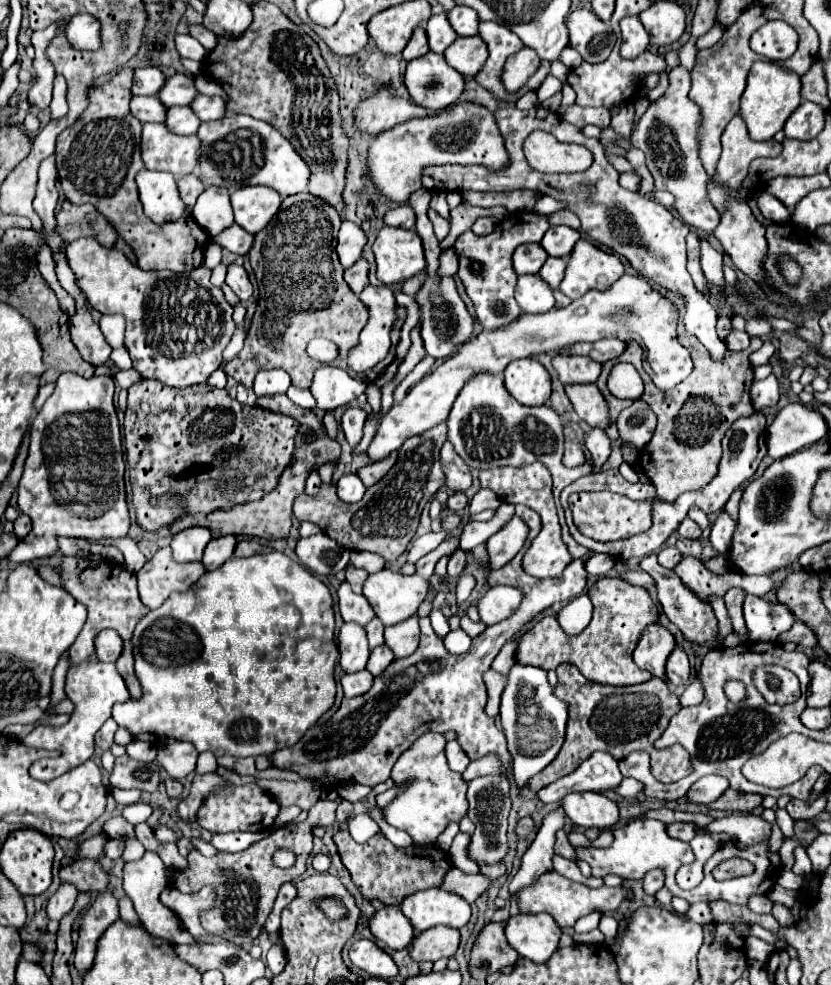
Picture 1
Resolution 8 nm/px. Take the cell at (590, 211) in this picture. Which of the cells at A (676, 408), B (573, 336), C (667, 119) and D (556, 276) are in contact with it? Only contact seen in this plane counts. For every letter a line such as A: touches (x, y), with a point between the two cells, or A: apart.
A: touches (707, 349)
B: touches (645, 278)
C: touches (683, 220)
D: apart

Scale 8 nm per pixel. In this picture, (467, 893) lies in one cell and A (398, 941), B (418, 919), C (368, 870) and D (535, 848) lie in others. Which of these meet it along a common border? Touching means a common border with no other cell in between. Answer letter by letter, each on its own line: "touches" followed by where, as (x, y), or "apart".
A: apart
B: touches (456, 894)
C: touches (444, 876)
D: apart

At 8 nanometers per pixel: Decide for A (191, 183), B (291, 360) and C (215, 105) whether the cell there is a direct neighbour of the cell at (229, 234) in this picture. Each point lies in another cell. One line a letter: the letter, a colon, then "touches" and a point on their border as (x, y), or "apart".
A: apart
B: touches (252, 245)
C: apart

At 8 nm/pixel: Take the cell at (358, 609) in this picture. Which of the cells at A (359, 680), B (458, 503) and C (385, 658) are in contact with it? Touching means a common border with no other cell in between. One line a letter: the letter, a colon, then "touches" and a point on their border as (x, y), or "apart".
A: apart
B: apart
C: apart

